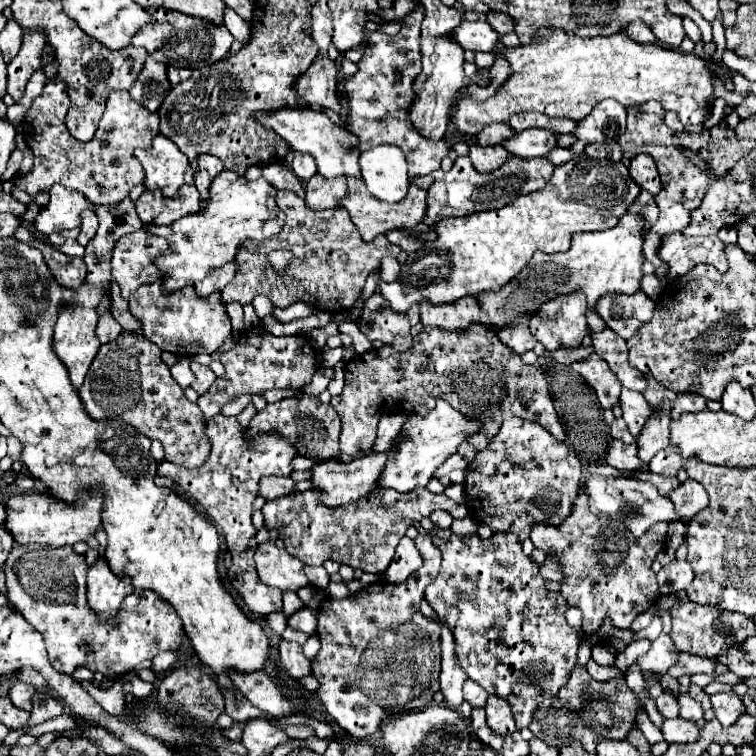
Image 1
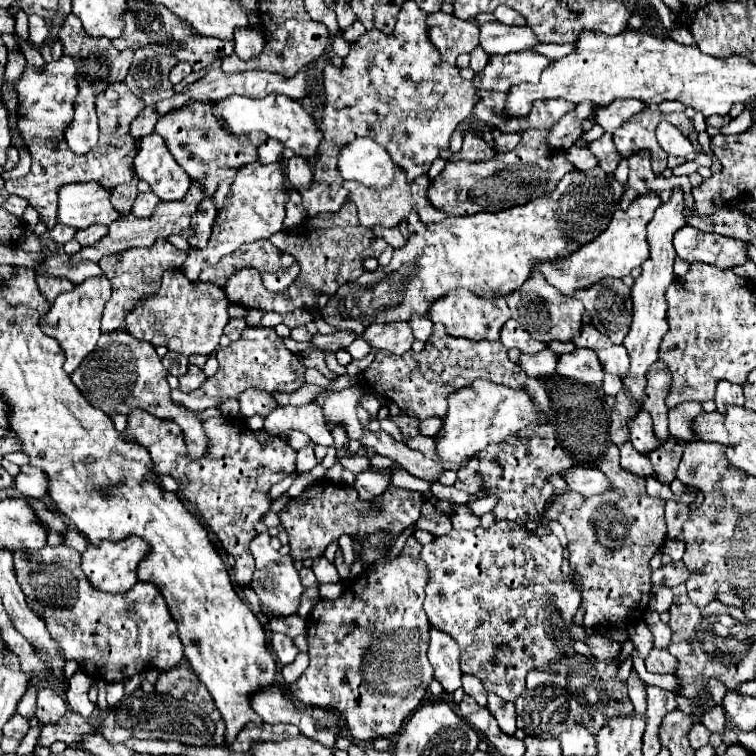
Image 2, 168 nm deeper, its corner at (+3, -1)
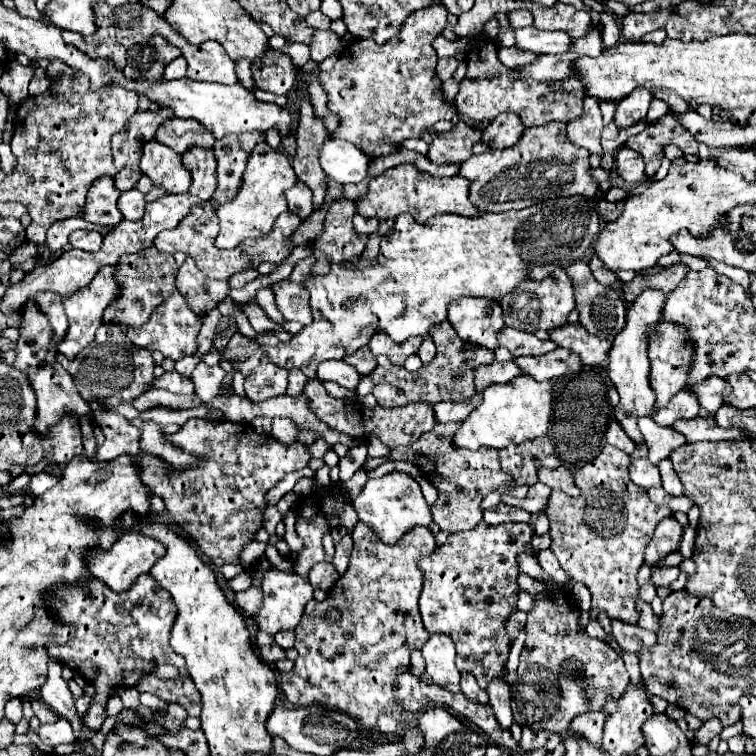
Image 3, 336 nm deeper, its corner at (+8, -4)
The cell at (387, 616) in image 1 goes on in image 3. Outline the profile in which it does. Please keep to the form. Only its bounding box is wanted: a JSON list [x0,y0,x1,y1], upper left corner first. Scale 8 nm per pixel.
[280,522,436,728]

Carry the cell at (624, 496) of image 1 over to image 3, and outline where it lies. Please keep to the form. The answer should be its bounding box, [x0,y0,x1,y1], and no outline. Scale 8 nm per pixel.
[538,466,580,496]

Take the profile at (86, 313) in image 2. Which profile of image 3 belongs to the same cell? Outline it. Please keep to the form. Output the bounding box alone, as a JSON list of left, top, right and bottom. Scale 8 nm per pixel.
[58,266,122,358]

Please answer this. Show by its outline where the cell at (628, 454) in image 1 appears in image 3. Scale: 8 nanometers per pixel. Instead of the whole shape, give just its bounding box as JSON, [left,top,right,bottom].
[630,446,662,488]

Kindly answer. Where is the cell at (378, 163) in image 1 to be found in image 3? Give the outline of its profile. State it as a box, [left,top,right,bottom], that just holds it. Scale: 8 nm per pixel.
[318,138,370,184]

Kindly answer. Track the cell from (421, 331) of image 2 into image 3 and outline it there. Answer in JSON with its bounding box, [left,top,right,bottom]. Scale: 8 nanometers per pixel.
[418,336,436,364]

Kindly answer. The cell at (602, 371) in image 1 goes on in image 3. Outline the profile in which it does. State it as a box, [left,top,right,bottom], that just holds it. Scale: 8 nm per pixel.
[514,348,582,380]

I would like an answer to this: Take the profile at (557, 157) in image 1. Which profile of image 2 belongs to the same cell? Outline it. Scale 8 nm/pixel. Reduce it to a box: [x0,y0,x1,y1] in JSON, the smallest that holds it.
[565,145,597,171]

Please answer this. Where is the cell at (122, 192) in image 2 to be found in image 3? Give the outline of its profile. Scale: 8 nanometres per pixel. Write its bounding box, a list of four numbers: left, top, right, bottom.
[112,112,172,192]

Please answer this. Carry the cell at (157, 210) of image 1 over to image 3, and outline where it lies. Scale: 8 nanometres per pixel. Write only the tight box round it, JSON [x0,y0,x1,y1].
[118,190,144,220]

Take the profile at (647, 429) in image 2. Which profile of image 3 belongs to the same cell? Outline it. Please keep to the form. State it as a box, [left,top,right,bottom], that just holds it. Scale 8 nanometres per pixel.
[638,416,688,464]

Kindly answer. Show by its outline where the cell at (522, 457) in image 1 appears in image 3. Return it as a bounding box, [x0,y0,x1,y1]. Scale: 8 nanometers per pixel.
[500,436,560,488]

